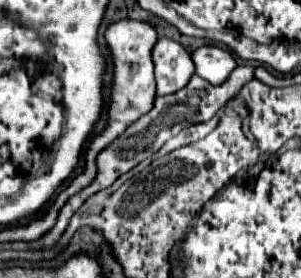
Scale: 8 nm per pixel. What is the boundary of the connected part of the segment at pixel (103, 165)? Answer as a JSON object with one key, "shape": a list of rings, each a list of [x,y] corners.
{"shape":[[[236,66],[234,72],[232,72],[232,76],[230,76],[224,84],[220,84],[220,86],[212,86],[212,84],[208,84],[206,80],[202,80],[200,76],[194,74],[194,76],[190,78],[190,82],[188,82],[182,90],[178,90],[176,94],[168,94],[168,96],[156,98],[156,100],[154,100],[154,108],[152,108],[148,114],[144,114],[144,116],[138,118],[134,124],[130,124],[130,128],[126,128],[114,142],[110,142],[110,144],[96,156],[98,176],[92,180],[90,188],[84,188],[82,192],[74,194],[74,196],[60,208],[60,214],[58,214],[58,220],[56,220],[56,224],[54,224],[54,230],[48,230],[42,238],[38,238],[38,244],[42,246],[42,248],[38,248],[38,250],[50,248],[50,246],[60,238],[60,234],[64,232],[64,228],[66,228],[66,224],[68,224],[72,212],[74,212],[88,196],[96,194],[98,190],[108,188],[120,174],[128,172],[130,168],[134,168],[134,166],[140,164],[142,160],[150,158],[154,152],[160,150],[160,146],[162,146],[168,138],[176,136],[180,130],[188,128],[190,124],[210,120],[210,118],[212,118],[212,116],[214,116],[214,114],[216,114],[216,112],[218,112],[246,82],[250,82],[250,80],[254,78],[252,72],[254,72],[254,66]]]}

